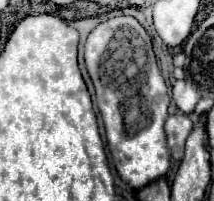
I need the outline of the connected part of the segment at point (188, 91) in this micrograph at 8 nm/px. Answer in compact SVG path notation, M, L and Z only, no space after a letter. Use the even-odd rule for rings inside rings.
M178 79L172 85L172 97L176 101L176 105L184 111L184 113L192 113L194 105L198 103L198 91L186 81L186 79Z

